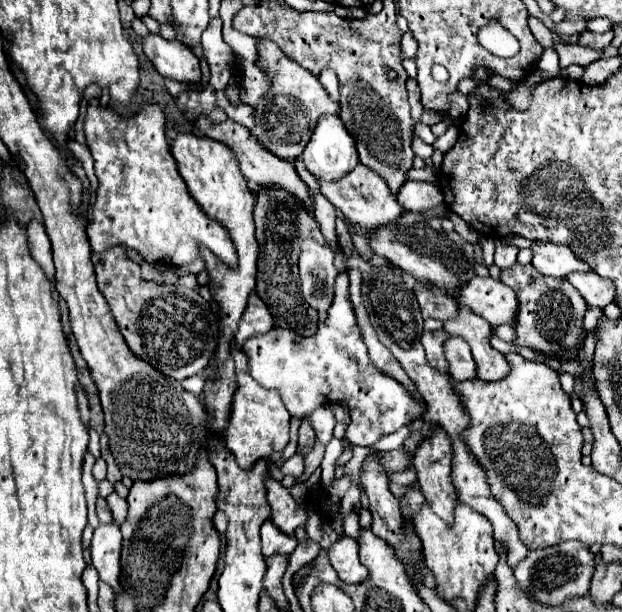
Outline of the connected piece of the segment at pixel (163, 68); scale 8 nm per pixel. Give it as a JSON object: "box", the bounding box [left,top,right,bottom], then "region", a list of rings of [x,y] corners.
{"box":[144,32,200,82],"region":[[[150,32],[144,38],[144,54],[162,76],[170,76],[180,82],[200,80],[200,60],[184,42],[166,40],[160,34]]]}

